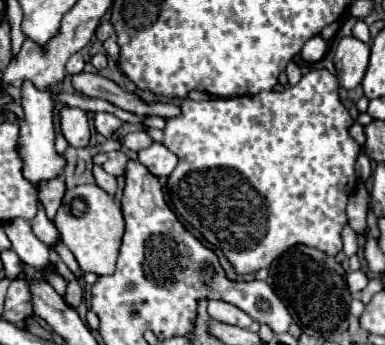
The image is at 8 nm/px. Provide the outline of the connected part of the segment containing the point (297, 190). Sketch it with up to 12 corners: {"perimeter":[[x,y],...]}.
{"perimeter":[[337,79],[167,119],[175,211],[237,275],[343,249],[359,145]]}

